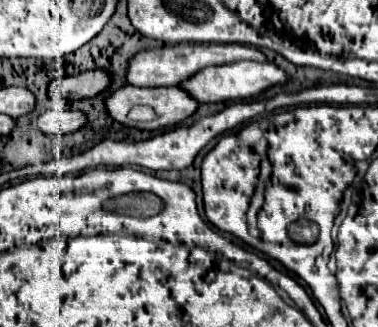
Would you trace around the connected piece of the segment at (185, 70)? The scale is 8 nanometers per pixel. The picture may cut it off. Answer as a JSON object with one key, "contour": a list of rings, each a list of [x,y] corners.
{"contour":[[[175,44],[175,46],[165,46],[165,48],[153,48],[153,50],[141,50],[135,54],[129,62],[129,72],[127,80],[133,86],[181,86],[185,80],[193,78],[197,72],[201,72],[205,66],[221,66],[221,64],[231,64],[239,60],[259,60],[267,62],[267,56],[253,48],[253,46],[223,46],[223,44]]]}

